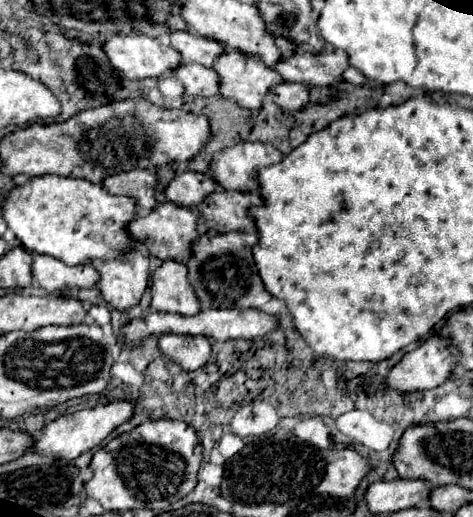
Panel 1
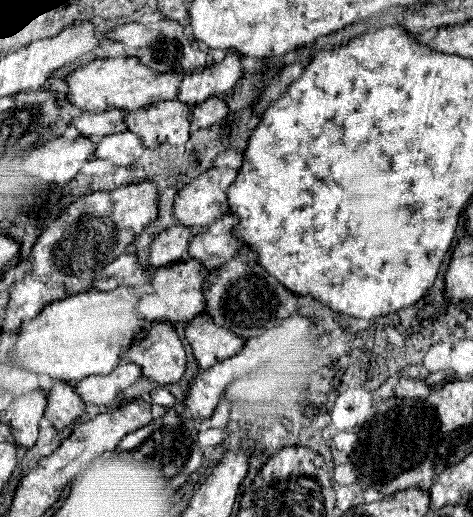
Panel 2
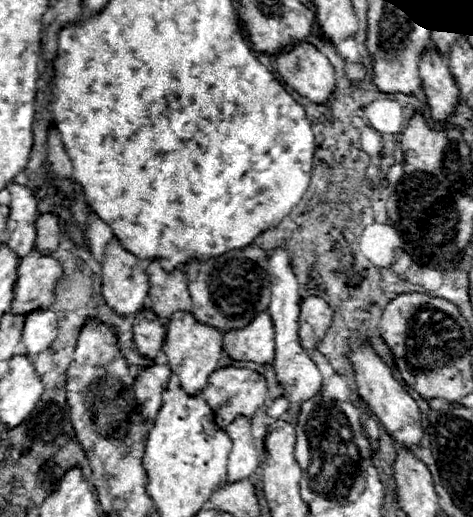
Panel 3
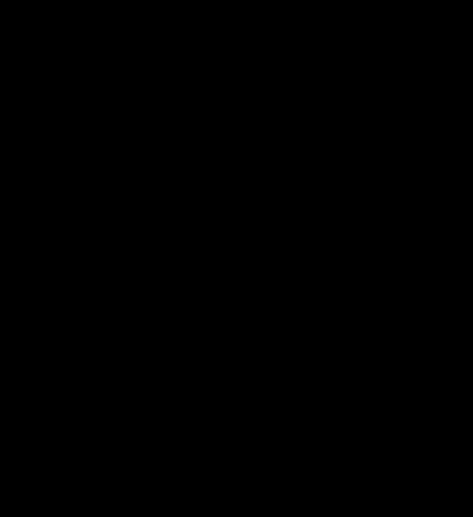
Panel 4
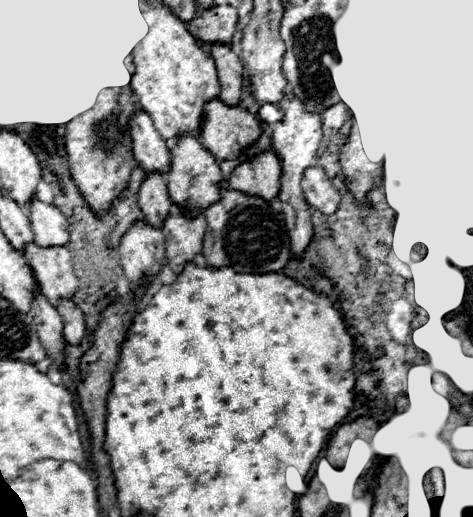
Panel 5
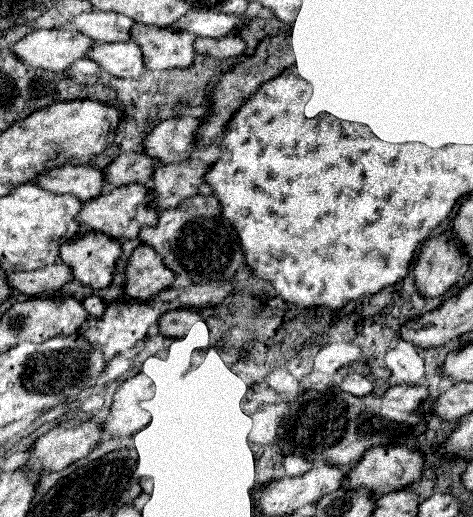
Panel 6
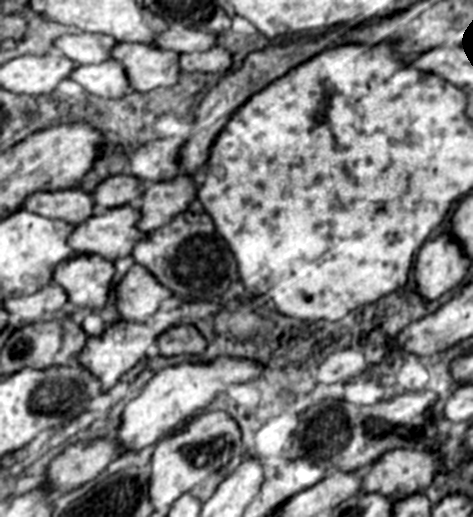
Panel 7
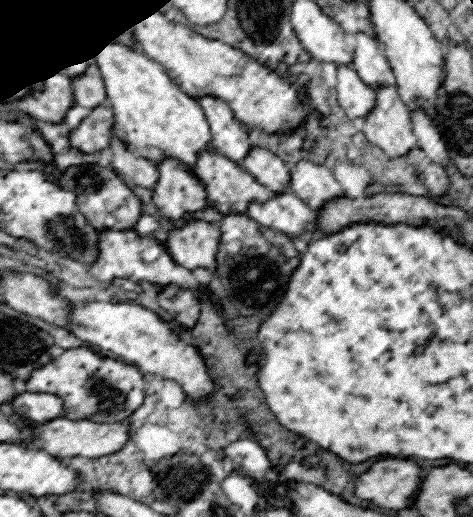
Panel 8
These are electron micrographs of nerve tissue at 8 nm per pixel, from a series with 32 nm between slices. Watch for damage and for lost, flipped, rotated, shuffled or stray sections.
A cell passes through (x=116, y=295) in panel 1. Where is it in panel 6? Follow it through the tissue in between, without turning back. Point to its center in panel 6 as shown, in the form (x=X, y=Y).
(x=92, y=258)

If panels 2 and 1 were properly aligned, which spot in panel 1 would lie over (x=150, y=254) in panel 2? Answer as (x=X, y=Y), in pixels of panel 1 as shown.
(x=163, y=184)

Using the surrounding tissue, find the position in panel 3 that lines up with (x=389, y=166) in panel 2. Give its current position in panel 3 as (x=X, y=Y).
(x=181, y=97)

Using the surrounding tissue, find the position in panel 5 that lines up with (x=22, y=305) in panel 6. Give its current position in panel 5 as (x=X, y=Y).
(x=245, y=45)

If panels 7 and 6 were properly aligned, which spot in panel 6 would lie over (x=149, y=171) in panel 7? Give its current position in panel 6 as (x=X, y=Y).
(x=157, y=152)

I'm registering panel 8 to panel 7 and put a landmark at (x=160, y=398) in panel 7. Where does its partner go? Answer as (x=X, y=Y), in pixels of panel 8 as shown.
(x=122, y=323)

